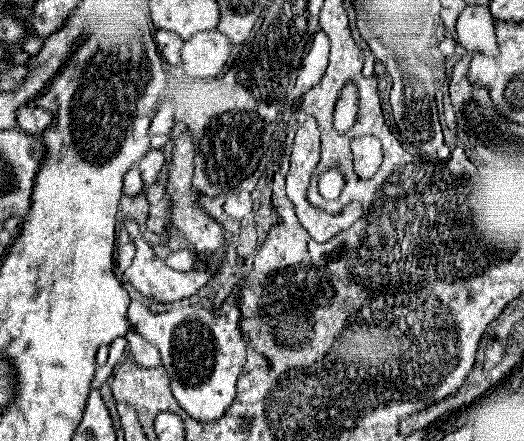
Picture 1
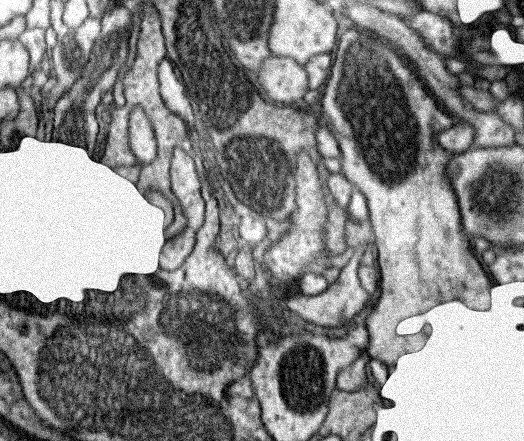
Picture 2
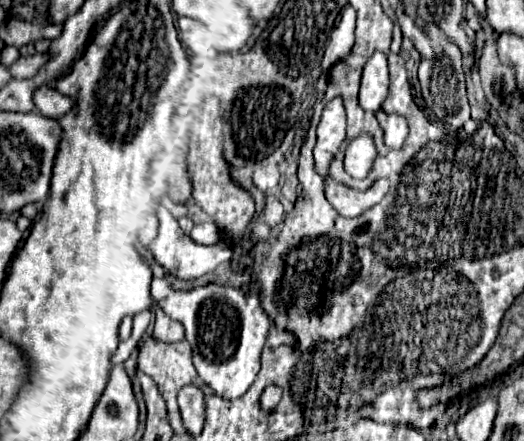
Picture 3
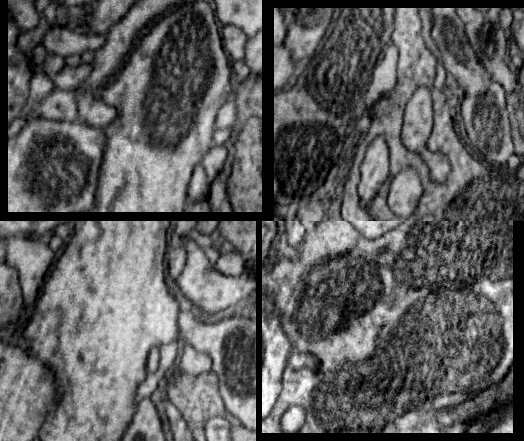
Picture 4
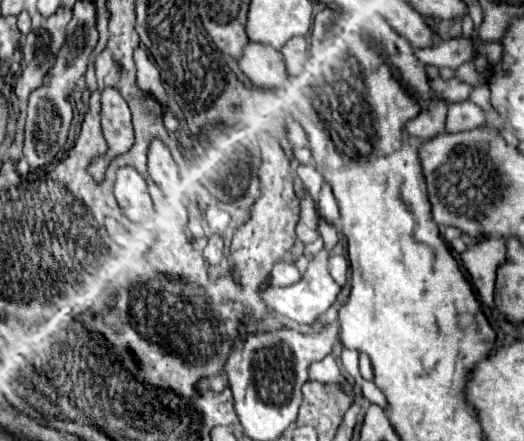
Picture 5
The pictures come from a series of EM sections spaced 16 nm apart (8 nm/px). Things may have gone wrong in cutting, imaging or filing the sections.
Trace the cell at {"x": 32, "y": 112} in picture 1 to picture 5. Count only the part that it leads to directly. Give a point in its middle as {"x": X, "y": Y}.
{"x": 431, "y": 121}

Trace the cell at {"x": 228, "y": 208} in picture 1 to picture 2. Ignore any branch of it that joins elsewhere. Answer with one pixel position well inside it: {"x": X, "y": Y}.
{"x": 253, "y": 231}

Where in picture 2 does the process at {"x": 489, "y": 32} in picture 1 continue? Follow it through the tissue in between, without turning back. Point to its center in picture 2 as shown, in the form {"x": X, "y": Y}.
{"x": 8, "y": 66}

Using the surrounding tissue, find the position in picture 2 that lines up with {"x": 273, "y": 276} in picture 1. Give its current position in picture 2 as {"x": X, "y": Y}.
{"x": 219, "y": 302}

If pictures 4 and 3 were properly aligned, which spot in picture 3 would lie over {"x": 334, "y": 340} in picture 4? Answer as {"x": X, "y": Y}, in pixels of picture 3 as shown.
{"x": 311, "y": 319}

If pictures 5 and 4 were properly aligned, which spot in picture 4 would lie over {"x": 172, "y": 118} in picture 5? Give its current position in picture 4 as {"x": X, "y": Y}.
{"x": 362, "y": 119}

